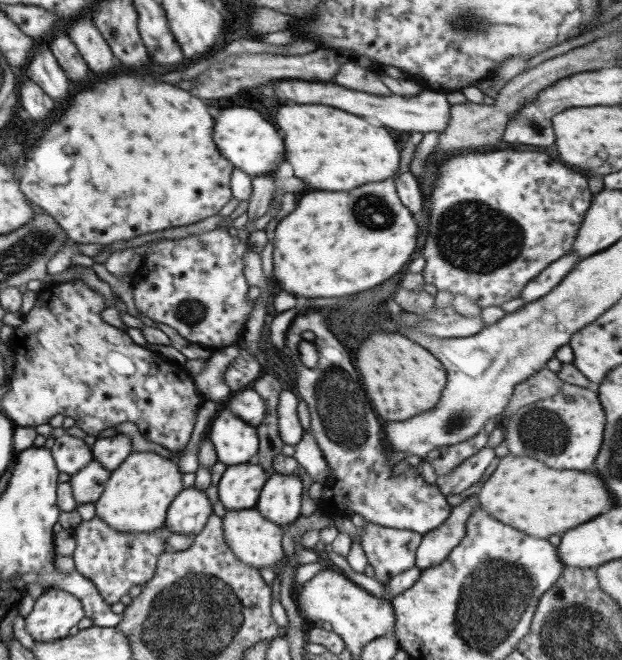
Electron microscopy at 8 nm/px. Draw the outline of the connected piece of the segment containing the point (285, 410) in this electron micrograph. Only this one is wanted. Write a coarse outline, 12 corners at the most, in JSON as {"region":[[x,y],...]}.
{"region":[[292,389],[276,393],[280,439],[291,446],[304,435]]}

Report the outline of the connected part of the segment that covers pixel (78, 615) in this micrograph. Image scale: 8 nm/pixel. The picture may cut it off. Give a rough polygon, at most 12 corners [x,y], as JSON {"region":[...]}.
{"region":[[47,588],[24,617],[34,641],[70,634],[83,617],[75,596]]}

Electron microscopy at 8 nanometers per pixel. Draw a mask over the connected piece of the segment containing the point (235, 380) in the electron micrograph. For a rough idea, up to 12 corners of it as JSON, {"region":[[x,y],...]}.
{"region":[[239,345],[239,356],[223,371],[231,393],[261,375],[257,359]]}

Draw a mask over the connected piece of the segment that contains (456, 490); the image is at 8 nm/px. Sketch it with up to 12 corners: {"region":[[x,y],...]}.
{"region":[[492,447],[473,453],[438,476],[441,494],[459,494],[477,482],[494,458]]}

